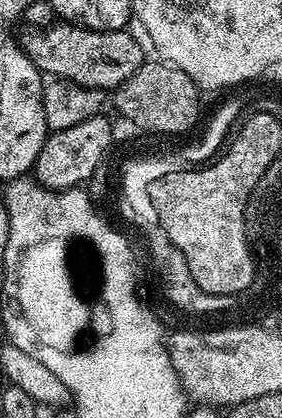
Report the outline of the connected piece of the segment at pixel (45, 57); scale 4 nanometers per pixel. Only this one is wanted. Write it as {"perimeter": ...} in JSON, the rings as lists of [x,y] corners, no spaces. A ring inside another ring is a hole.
{"perimeter":[[[59,20],[46,28],[27,28],[21,34],[21,45],[29,60],[33,60],[33,64],[37,64],[44,75],[111,92],[129,80],[129,76],[133,76],[133,72],[137,72],[137,68],[141,68],[145,61],[144,43],[139,43],[129,31],[127,28],[90,30],[88,26]]]}

